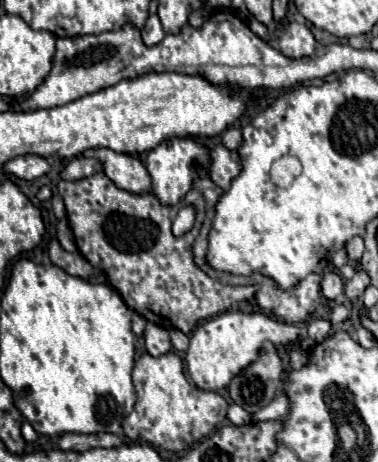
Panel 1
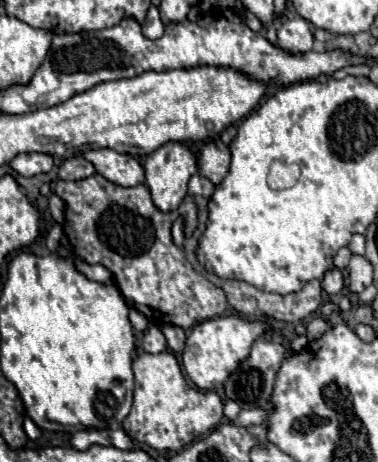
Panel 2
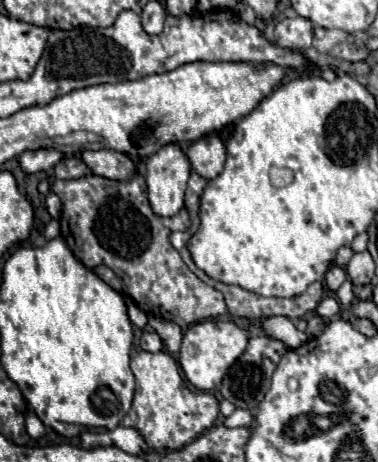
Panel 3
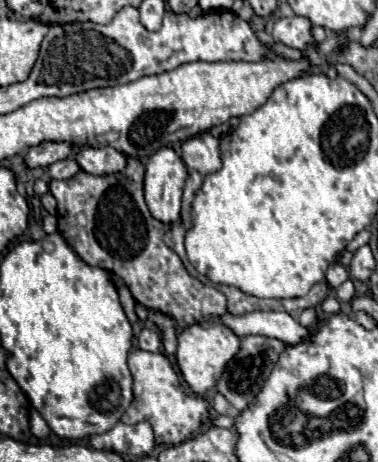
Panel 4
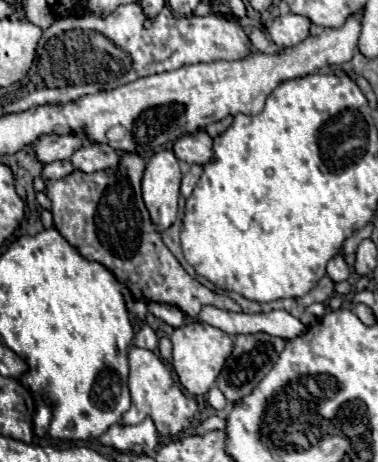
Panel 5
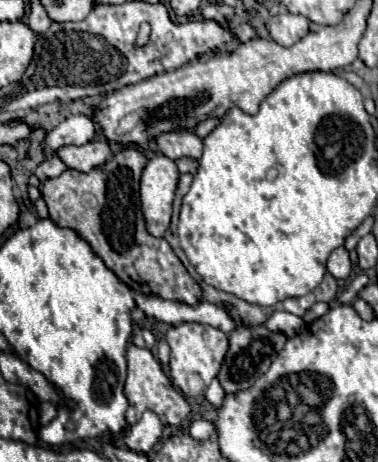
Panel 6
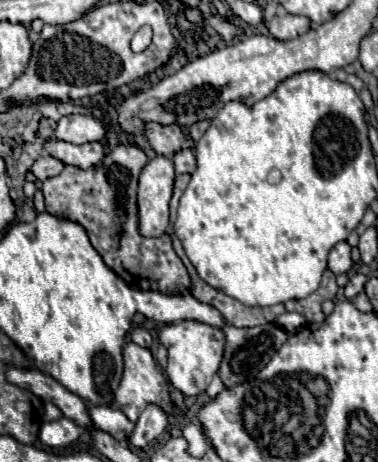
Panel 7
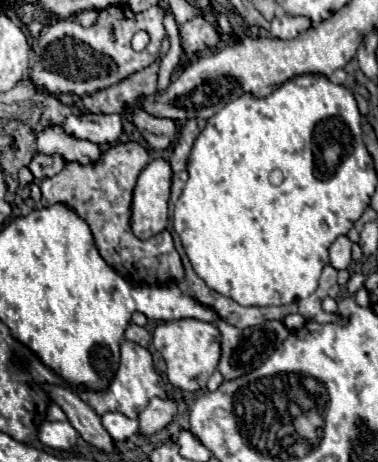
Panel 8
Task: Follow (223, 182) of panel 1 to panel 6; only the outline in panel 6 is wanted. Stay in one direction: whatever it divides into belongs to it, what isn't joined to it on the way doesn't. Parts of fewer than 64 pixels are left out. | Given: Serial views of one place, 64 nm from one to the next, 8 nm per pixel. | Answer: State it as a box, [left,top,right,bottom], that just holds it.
[156,130,204,160]

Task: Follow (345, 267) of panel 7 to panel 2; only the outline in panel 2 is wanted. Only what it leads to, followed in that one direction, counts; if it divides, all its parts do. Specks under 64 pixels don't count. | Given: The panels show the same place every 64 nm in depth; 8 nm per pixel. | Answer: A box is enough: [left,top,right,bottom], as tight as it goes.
[322,268,344,296]

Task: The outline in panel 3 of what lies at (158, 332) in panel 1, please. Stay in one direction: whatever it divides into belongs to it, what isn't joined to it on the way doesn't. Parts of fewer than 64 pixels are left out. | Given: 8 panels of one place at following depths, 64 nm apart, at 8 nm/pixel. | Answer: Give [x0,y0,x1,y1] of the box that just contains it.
[140,330,164,352]

